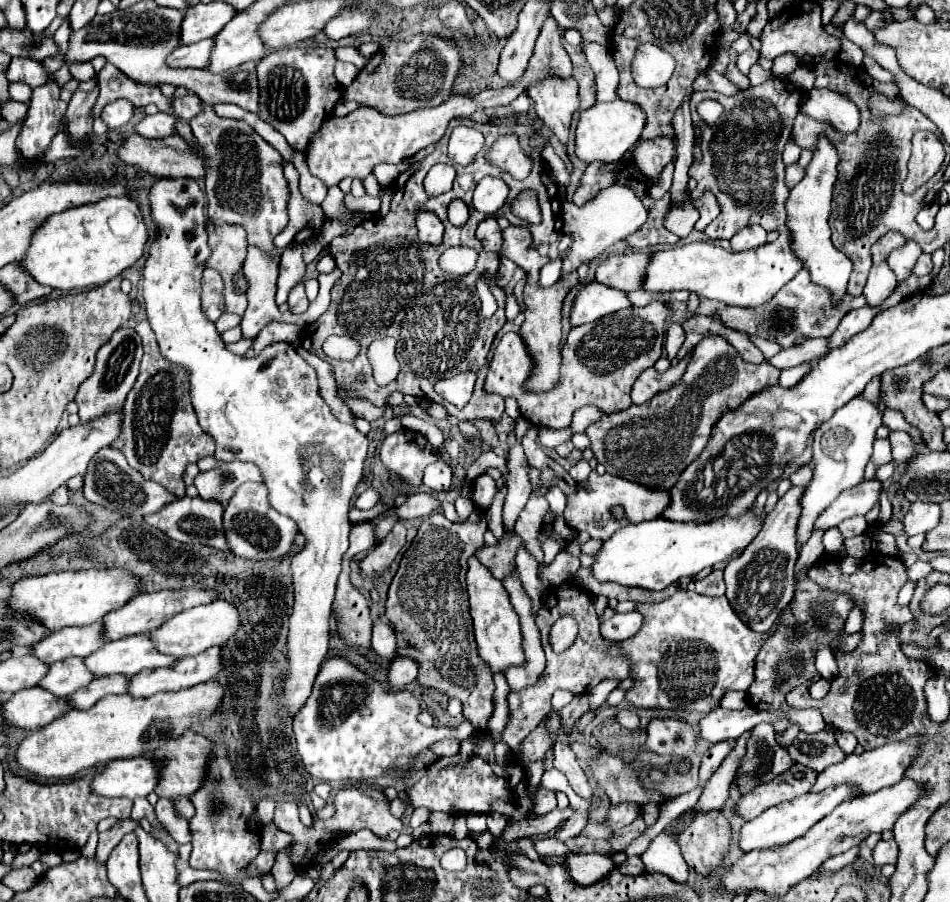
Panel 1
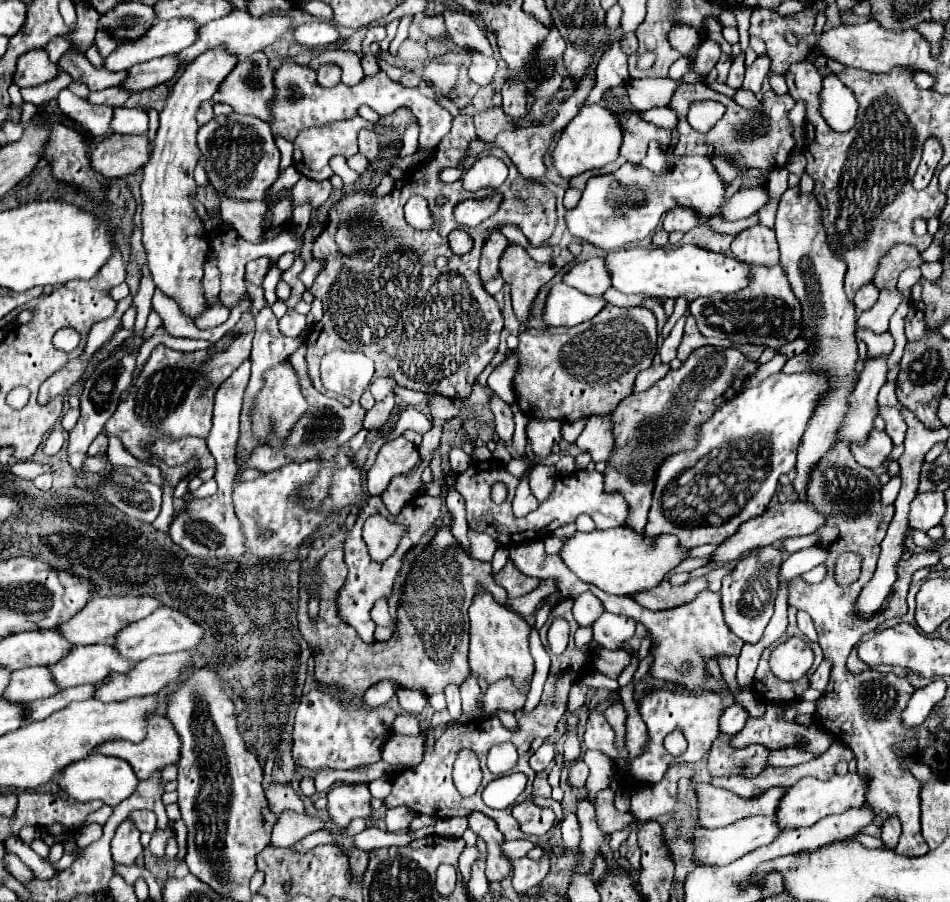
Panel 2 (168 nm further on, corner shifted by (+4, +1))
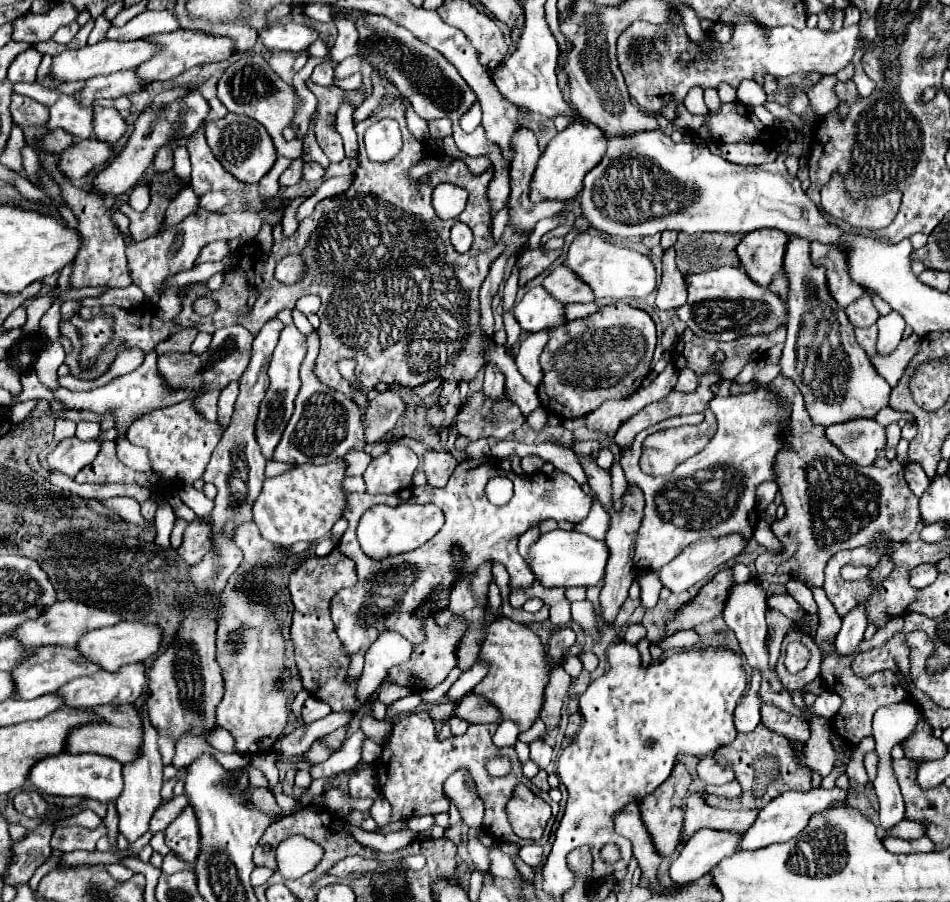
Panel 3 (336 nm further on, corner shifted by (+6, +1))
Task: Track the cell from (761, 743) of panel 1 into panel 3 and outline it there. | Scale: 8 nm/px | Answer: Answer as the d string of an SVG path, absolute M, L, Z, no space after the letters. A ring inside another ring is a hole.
M813 716L811 738L805 742L805 746L797 754L797 762L805 768L811 768L813 772L819 772L821 776L827 776L835 764L835 752L829 736L831 736L829 720L821 716Z

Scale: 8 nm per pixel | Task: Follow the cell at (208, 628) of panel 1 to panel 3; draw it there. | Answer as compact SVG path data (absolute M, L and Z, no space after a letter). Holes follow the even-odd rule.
M123 620L115 626L109 628L99 628L99 630L91 630L89 634L85 634L81 638L81 642L77 644L77 650L91 662L97 662L103 670L109 672L117 672L121 666L131 664L131 662L141 662L141 660L149 660L153 656L157 656L161 650L161 638L163 638L163 628L151 622L129 622Z

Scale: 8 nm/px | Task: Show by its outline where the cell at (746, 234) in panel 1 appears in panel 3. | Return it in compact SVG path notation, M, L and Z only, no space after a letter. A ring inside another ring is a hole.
M753 230L737 244L737 256L749 278L767 286L781 272L783 252L789 236L781 230Z

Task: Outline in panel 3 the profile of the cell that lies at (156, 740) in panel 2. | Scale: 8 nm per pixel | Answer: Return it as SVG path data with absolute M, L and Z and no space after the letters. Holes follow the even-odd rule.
M125 704L125 706L95 706L89 712L99 714L105 718L101 724L87 724L69 734L67 740L67 752L71 754L101 754L101 756L111 756L119 760L121 764L129 764L137 760L137 754L141 750L141 730L143 730L143 718L141 712L137 710L135 704Z

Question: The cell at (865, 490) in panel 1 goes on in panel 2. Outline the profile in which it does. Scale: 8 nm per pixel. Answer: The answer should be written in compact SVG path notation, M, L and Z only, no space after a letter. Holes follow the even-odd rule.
M799 500L795 504L777 504L773 508L767 508L765 514L761 514L759 518L753 518L751 522L743 522L743 526L739 526L739 530L729 536L727 540L723 540L717 550L711 554L711 564L715 562L735 562L741 556L747 556L749 552L769 546L777 540L785 540L789 536L805 536L815 532L819 526L823 524L823 516L815 510L815 506L807 506L805 500Z

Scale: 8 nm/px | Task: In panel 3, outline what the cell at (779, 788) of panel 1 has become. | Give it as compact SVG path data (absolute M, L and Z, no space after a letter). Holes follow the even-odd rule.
M703 792L689 794L685 800L685 824L683 824L683 840L687 840L699 828L713 830L749 830L749 826L757 818L757 810L721 810L713 808L705 802Z

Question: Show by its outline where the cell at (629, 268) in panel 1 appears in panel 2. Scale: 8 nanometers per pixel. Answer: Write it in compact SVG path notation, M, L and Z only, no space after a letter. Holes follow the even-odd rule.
M589 258L577 262L563 276L563 282L567 286L583 290L583 294L589 296L601 296L607 288L611 288L611 280L607 278L607 268L603 268L603 258Z

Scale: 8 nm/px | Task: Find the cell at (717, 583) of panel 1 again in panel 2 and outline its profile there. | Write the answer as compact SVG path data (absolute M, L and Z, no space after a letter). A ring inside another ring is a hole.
M715 568L715 570L711 570L711 572L707 574L709 590L711 590L711 592L719 592L719 590L721 590L721 580L723 580L727 574L731 574L731 570L727 570L727 568Z

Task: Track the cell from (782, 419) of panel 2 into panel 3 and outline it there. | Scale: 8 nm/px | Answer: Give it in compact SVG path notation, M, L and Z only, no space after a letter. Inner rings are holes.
M759 386L755 392L743 396L717 396L709 402L709 408L717 416L717 434L701 454L677 466L669 476L649 478L649 474L641 474L641 468L637 466L641 458L641 442L645 442L653 430L699 424L703 414L673 416L649 426L637 434L631 450L623 450L621 466L627 482L639 486L645 494L645 516L637 534L633 558L633 564L639 570L659 572L661 566L681 554L685 546L697 542L697 538L725 536L733 532L739 532L747 540L753 536L753 528L759 520L755 490L759 484L775 480L773 466L777 452L787 448L785 434L789 432L787 420L791 404L779 400L779 394L773 388Z

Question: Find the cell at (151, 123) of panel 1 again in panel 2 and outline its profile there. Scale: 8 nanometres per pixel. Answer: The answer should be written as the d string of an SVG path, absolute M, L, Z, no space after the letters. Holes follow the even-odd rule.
M115 108L111 118L111 132L115 134L147 134L147 112L141 108Z

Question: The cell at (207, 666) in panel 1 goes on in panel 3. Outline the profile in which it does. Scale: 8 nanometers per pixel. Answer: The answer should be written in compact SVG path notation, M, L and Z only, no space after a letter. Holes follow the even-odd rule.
M133 662L129 666L123 666L117 672L101 670L101 672L91 674L91 676L75 678L73 682L61 686L59 694L63 696L65 704L73 706L73 708L93 708L93 706L103 706L103 704L121 706L121 704L137 702L141 698L141 694L143 694L145 682L147 682L147 666L145 666L145 662Z

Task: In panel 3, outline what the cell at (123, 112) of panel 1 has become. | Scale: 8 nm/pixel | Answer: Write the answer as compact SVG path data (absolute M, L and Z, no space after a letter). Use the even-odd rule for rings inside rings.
M59 96L59 100L51 106L49 130L63 128L73 134L77 140L91 138L93 134L93 110L81 106L73 96Z

